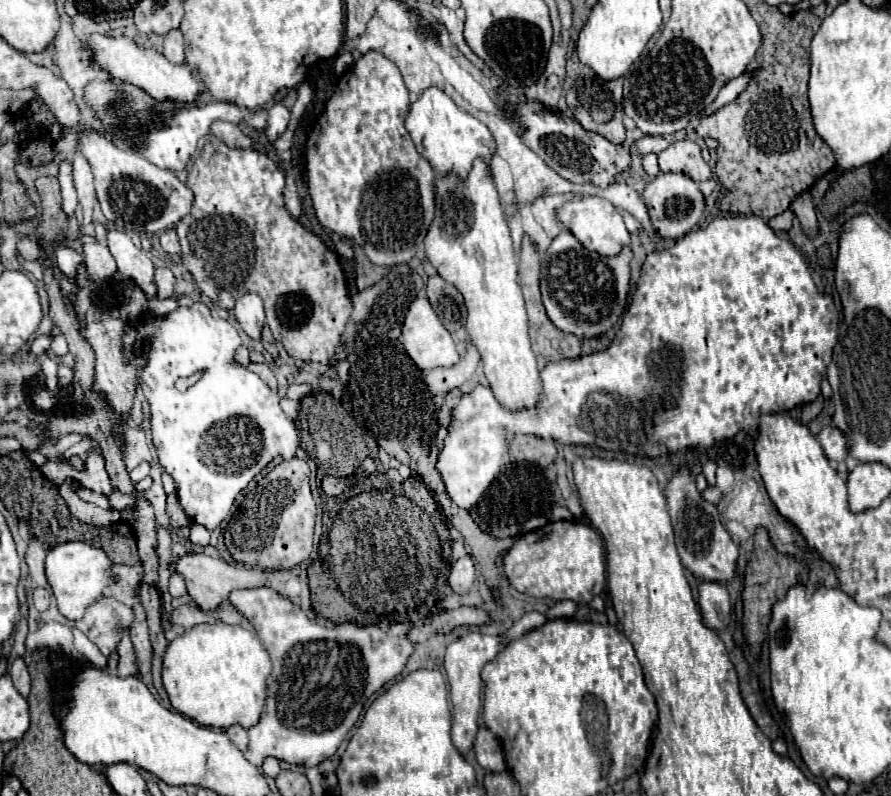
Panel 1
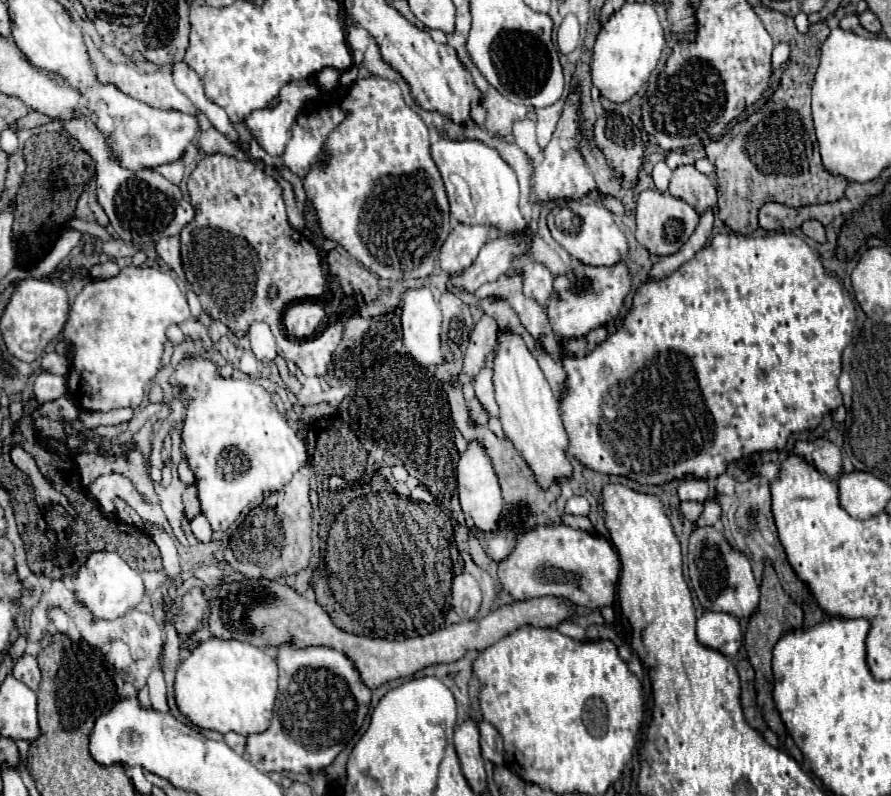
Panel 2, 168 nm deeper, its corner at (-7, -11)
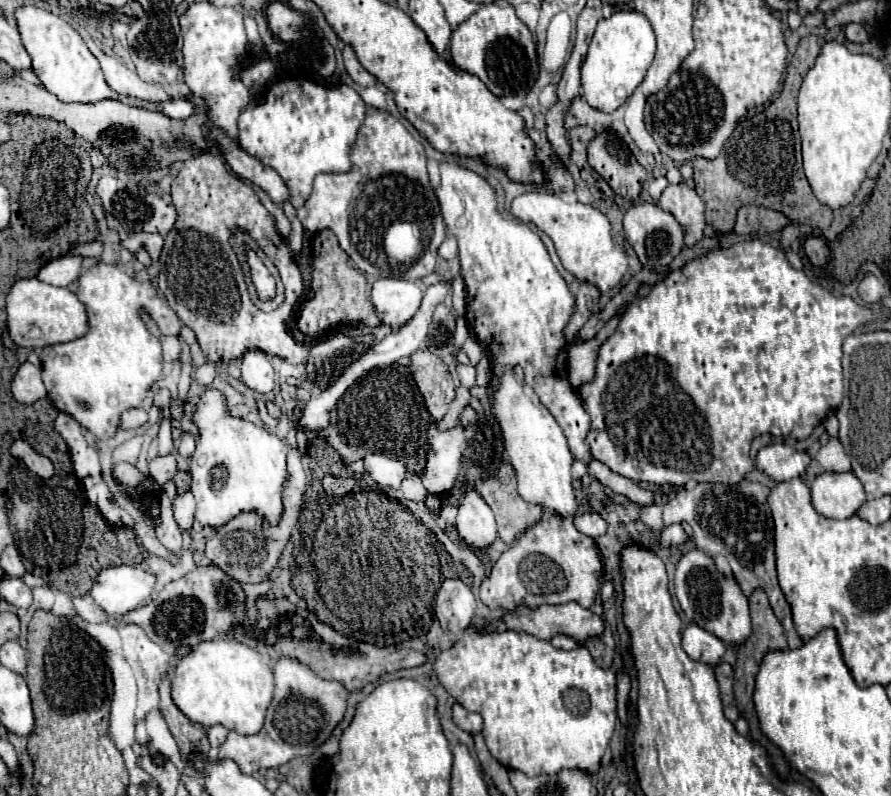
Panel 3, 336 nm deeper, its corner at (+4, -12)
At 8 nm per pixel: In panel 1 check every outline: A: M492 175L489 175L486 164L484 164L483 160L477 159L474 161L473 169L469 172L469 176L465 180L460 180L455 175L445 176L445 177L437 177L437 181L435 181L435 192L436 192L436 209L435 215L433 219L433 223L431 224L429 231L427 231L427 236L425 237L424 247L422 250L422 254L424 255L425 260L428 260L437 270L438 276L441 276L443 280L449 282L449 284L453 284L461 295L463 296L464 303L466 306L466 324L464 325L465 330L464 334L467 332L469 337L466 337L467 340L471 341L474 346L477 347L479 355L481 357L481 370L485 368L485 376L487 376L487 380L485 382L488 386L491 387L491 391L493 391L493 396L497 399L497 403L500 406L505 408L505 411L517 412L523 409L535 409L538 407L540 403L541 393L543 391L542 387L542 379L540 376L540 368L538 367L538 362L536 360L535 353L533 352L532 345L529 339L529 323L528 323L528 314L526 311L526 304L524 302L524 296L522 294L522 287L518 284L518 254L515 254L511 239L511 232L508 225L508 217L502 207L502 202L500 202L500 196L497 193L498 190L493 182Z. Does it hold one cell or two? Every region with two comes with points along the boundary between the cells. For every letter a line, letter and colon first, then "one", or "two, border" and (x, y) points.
A: one

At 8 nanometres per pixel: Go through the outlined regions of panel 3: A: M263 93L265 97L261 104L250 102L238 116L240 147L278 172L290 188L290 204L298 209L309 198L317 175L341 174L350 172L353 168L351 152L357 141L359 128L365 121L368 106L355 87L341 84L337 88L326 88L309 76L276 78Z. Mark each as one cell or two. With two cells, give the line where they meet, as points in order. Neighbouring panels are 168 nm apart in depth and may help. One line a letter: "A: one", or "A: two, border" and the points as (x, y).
A: one

